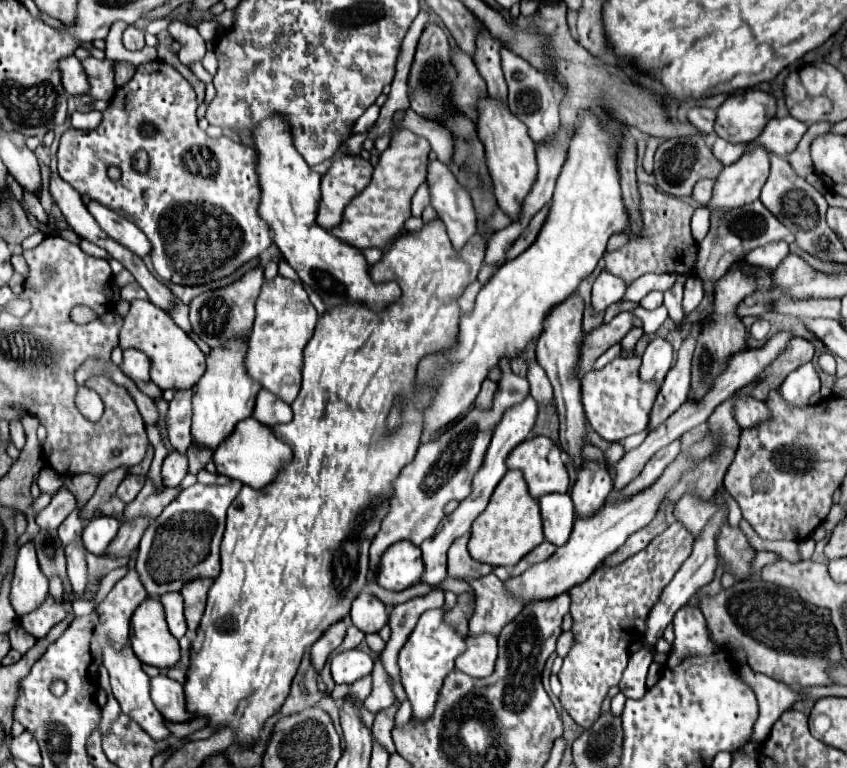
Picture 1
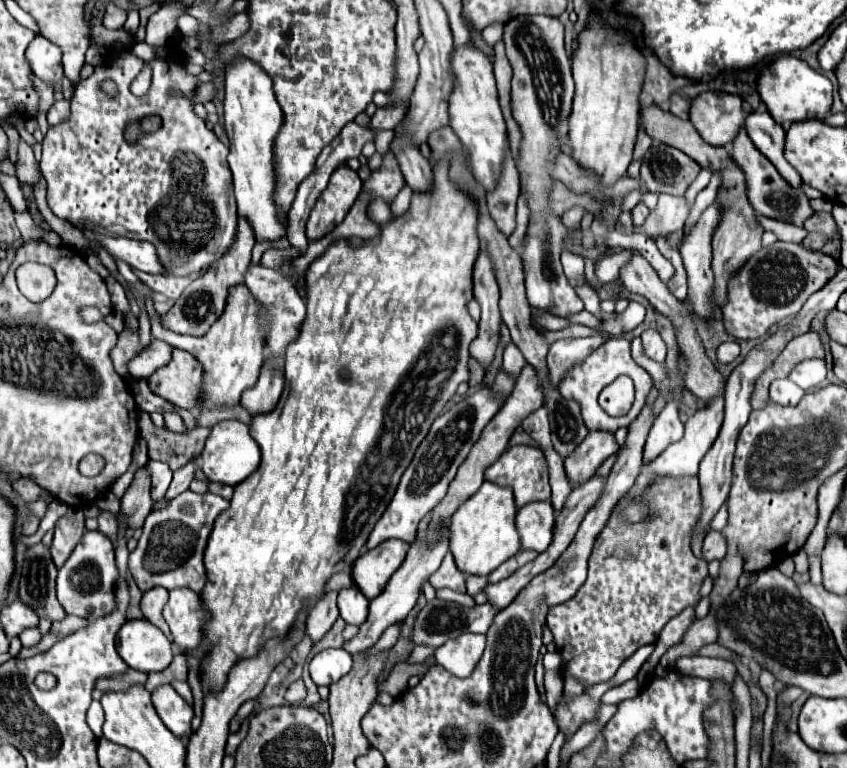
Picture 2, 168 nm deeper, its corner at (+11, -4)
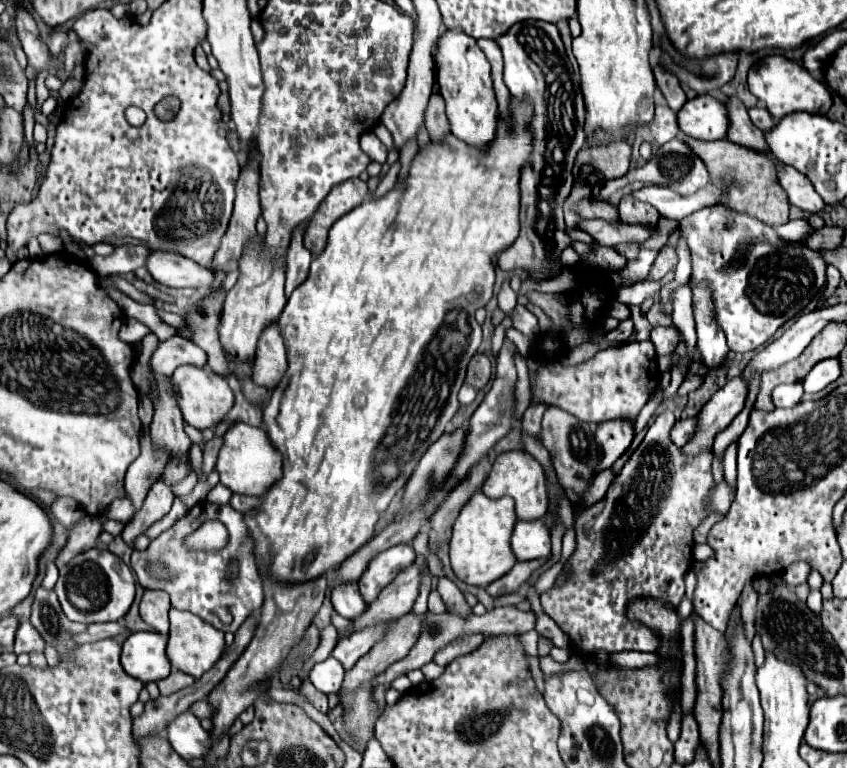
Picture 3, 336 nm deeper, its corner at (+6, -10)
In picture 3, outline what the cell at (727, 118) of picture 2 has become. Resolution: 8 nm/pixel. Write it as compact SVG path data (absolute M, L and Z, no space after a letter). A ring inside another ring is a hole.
M701 94L687 104L677 114L679 128L699 140L725 140L729 132L729 112L725 102L713 98L711 94Z

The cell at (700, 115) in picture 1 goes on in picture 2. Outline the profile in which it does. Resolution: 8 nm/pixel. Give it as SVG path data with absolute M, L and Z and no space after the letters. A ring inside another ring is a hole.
M672 94L670 96L670 112L682 120L688 120L688 110L690 110L690 102L680 96L680 94Z

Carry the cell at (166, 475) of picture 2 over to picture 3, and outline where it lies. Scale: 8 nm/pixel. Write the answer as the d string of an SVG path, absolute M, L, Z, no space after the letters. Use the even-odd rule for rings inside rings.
M157 480L157 482L151 486L151 490L149 490L143 508L131 518L131 522L129 522L129 524L125 526L125 530L121 532L123 540L125 540L129 546L133 546L133 540L135 540L139 534L143 534L153 522L157 522L159 518L163 518L163 516L171 510L173 500L175 500L175 496L173 496L171 488L169 488L165 482Z

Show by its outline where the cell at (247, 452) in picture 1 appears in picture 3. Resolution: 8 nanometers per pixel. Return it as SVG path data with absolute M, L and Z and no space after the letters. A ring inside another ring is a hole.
M237 422L223 436L223 446L219 450L215 470L221 476L221 484L231 492L261 496L273 482L277 482L277 478L281 478L281 456L277 450L273 450L269 438L265 438L263 428Z

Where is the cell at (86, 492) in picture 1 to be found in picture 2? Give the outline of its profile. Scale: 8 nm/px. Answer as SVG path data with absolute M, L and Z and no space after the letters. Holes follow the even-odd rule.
M68 508L68 512L56 522L54 540L52 540L52 560L56 566L64 564L72 554L76 544L84 534L84 512L78 508Z

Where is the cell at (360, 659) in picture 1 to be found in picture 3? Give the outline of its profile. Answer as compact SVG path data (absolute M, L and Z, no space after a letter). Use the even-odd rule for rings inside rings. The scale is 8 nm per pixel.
M329 656L327 660L315 664L313 670L309 672L311 684L323 694L339 692L341 684L343 684L343 678L345 678L345 668L333 656Z

